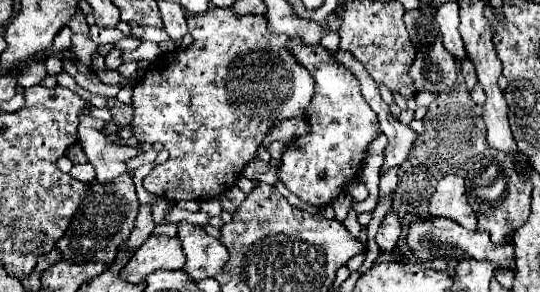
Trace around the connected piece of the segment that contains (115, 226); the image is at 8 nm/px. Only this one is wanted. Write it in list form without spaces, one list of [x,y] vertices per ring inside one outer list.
[[[119,175],[109,183],[97,183],[95,179],[89,183],[89,191],[81,201],[77,213],[73,215],[65,235],[55,243],[61,249],[65,259],[75,263],[89,263],[89,261],[103,261],[113,263],[119,247],[129,239],[133,231],[135,217],[139,213],[139,201],[135,195],[135,185],[131,175]]]

